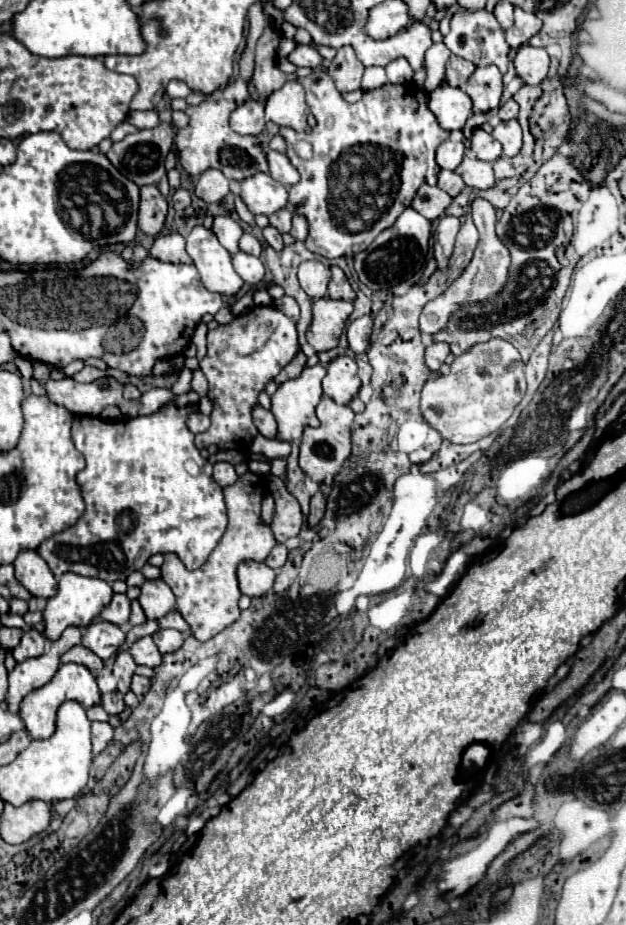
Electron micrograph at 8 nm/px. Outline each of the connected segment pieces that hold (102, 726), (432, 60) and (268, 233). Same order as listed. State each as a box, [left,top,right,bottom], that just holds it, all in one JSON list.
[[91,721,113,755],[425,43,451,91],[263,225,285,249]]

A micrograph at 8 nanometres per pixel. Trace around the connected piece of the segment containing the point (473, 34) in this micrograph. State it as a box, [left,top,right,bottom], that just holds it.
[443,9,509,73]

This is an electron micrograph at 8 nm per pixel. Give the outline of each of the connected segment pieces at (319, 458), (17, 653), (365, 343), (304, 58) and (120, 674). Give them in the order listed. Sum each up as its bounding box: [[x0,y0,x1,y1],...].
[[299,395,355,483],[11,629,45,663],[347,315,373,355],[287,45,323,69],[113,651,137,693]]

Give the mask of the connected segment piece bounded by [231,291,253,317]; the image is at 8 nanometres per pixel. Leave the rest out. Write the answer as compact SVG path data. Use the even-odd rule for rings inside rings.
M247 291L243 297L239 297L235 303L233 303L233 307L231 307L231 315L241 315L241 313L245 313L247 309L251 309L253 307L253 299L251 299L251 295L253 295L253 291Z

